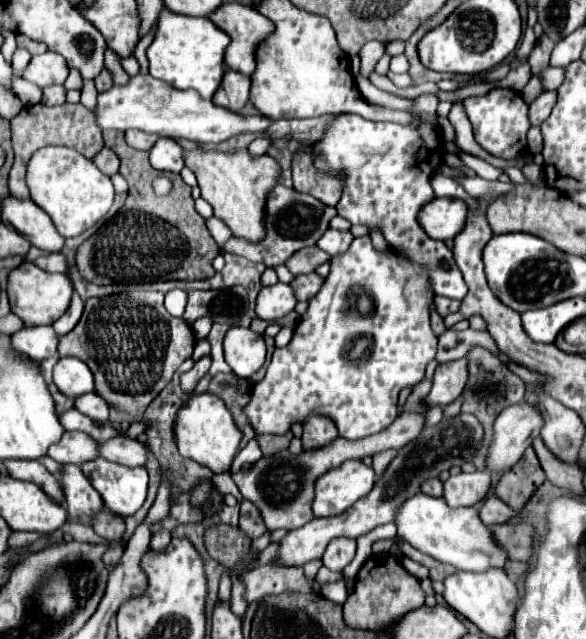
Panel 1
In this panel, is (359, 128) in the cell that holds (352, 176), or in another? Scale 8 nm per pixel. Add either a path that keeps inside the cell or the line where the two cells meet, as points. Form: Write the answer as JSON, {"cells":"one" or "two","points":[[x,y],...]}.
{"cells":"one","points":[[351,152]]}

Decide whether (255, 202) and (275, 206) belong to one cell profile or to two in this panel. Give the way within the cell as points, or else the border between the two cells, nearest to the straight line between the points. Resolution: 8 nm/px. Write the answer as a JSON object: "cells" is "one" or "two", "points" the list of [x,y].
{"cells":"two","points":[[233,237],[248,238],[253,242],[263,238],[264,209],[267,194],[279,182]]}

